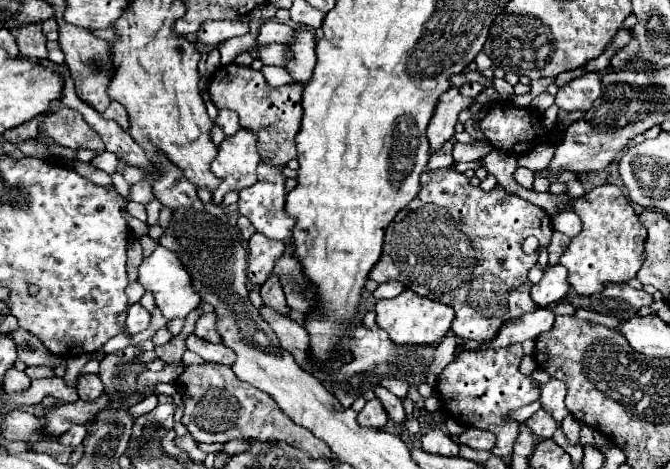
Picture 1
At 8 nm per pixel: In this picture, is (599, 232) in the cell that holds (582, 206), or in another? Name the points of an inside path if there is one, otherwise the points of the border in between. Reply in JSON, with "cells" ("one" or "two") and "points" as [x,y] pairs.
{"cells":"one","points":[[594,218]]}

